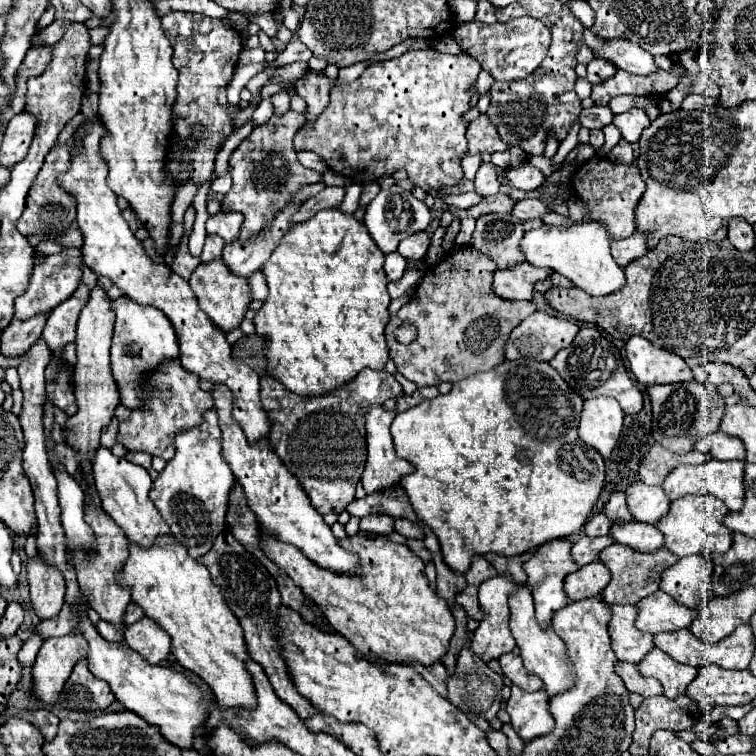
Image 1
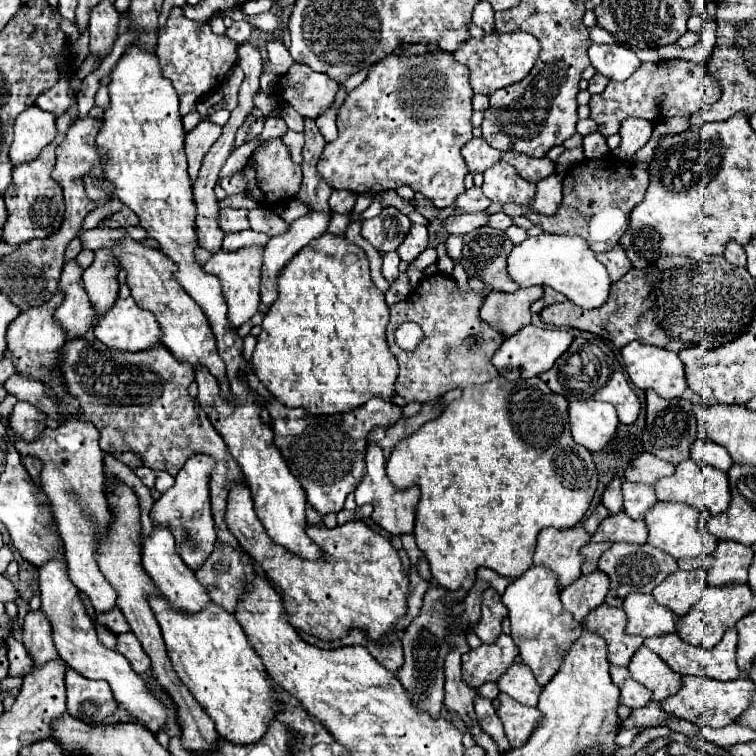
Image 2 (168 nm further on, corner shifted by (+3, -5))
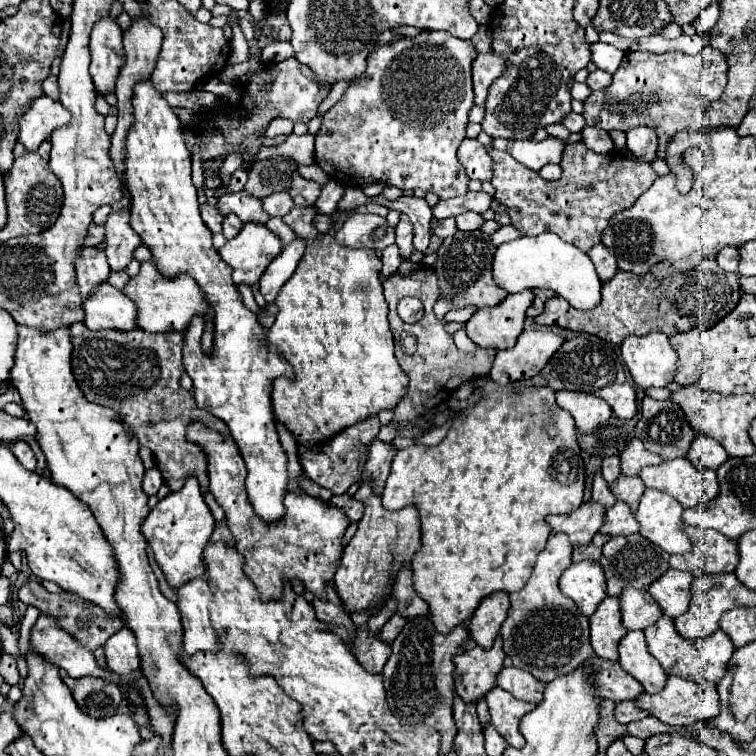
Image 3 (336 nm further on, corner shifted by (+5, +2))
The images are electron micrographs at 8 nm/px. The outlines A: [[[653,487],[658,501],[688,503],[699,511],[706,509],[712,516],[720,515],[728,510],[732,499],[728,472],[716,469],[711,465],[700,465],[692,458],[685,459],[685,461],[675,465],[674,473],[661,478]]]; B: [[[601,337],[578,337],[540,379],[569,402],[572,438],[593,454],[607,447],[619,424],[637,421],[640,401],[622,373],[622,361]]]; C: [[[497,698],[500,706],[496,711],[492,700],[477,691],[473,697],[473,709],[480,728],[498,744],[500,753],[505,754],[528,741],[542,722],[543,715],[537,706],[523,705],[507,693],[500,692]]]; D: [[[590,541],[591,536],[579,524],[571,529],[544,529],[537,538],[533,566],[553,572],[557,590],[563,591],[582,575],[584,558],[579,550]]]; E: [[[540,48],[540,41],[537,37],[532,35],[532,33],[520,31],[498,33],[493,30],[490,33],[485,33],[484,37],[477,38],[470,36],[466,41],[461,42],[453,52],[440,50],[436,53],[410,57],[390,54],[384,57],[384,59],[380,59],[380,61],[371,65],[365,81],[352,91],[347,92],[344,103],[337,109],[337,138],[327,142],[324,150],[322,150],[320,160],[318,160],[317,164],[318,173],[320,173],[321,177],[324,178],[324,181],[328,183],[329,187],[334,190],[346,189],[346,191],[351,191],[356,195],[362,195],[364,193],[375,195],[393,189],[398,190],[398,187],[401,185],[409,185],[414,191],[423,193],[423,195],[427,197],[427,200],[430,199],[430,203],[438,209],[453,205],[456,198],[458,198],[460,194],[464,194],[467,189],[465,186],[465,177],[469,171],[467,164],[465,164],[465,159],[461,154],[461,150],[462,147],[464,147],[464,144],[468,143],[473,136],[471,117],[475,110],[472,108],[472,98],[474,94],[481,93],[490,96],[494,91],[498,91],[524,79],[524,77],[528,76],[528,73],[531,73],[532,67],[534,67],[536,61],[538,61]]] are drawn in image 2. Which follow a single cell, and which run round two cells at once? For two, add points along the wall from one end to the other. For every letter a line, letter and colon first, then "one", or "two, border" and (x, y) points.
A: one
B: two, border (568, 401), (589, 398), (609, 402), (615, 408), (619, 423)
C: two, border (497, 711), (496, 714), (511, 747)
D: one
E: two, border (453, 52), (452, 55), (469, 71), (469, 84), (474, 93)

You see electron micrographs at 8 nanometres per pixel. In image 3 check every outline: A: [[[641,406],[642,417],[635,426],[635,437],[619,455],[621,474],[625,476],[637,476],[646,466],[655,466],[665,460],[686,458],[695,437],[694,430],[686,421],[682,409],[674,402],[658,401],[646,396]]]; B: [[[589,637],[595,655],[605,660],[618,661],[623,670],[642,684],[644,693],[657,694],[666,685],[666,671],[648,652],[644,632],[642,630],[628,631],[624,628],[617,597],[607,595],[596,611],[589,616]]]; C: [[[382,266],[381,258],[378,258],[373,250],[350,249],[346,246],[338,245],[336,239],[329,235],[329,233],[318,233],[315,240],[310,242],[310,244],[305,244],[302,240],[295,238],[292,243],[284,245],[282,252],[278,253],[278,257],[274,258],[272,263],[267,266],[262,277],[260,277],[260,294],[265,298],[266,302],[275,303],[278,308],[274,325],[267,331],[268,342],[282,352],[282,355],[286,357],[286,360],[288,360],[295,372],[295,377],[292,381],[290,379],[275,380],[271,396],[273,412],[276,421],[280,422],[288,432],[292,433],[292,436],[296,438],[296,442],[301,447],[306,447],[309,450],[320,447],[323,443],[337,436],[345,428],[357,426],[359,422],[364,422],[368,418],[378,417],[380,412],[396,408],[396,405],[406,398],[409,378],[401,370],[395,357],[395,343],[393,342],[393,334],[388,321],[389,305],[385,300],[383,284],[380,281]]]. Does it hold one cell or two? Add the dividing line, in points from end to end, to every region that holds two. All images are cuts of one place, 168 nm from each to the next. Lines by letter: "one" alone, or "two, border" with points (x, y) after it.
A: two, border (634, 437), (637, 437), (647, 449), (659, 455), (663, 460)
B: two, border (629, 631), (617, 643), (617, 660)
C: two, border (307, 244), (295, 270), (277, 291), (275, 302)

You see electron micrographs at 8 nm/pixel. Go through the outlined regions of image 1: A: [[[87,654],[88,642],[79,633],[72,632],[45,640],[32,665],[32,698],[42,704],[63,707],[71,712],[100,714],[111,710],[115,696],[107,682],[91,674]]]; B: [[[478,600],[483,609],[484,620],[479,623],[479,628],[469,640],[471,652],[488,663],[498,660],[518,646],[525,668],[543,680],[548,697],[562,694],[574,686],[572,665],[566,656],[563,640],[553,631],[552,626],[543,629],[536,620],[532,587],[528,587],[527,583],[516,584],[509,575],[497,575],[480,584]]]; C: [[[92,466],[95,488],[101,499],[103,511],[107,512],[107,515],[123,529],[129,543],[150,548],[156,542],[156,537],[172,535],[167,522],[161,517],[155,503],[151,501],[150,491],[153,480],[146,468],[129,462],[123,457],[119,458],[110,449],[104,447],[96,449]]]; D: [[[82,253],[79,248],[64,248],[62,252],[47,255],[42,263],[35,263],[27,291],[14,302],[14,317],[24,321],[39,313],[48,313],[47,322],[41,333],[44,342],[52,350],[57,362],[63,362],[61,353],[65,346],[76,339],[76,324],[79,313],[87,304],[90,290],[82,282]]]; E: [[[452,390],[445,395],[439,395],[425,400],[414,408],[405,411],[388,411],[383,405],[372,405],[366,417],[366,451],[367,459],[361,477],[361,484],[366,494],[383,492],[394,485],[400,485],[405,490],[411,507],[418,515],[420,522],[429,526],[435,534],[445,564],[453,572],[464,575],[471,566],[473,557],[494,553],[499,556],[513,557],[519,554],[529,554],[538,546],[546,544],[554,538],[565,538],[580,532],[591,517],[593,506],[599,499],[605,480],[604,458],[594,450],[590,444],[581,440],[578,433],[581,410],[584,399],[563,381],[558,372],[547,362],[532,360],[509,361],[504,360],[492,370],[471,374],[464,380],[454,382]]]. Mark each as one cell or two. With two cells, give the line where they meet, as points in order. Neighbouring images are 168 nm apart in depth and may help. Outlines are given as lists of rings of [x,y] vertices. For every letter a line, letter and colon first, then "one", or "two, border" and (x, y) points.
A: two, border (85, 659), (81, 658), (74, 665), (63, 684), (59, 695), (60, 706)
B: two, border (518, 585), (507, 598), (509, 630), (516, 645)
C: one
D: two, border (81, 280), (72, 293), (49, 313)
E: two, border (397, 412), (389, 426), (394, 452), (414, 468), (400, 484)

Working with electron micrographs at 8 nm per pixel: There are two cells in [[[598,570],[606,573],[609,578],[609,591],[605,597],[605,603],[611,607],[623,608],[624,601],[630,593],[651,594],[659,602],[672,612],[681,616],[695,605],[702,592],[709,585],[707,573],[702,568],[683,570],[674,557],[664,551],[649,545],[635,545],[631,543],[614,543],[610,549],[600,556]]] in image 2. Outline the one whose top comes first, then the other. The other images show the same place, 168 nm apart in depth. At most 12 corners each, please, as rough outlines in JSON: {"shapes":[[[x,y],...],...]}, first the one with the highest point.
{"shapes":[[[614,543],[598,570],[609,578],[605,603],[623,608],[630,593],[651,594],[679,571],[649,545]],[[702,568],[668,575],[652,590],[681,616],[708,586]]]}

